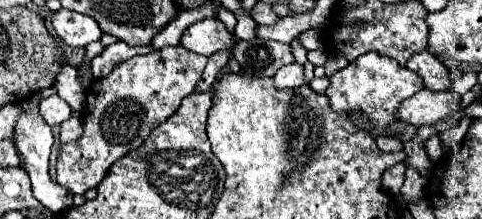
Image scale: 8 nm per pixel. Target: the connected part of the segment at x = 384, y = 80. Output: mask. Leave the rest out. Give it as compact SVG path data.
M368 52L364 56L358 56L354 62L350 62L346 68L338 70L330 78L330 86L326 90L326 96L330 98L330 106L334 110L338 110L338 112L360 110L360 112L368 114L372 126L386 128L388 124L392 124L396 120L394 112L396 112L398 104L402 100L414 96L422 88L424 88L424 84L418 74L410 72L408 68L398 66L392 58L380 56L376 52Z

